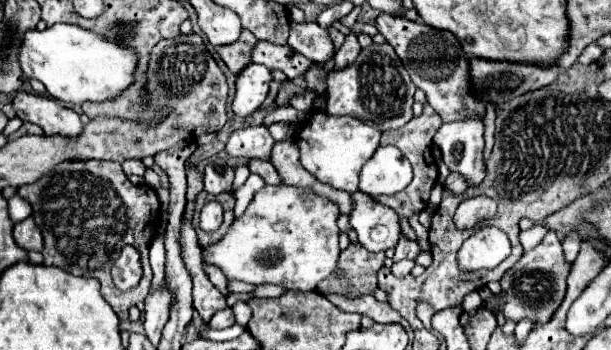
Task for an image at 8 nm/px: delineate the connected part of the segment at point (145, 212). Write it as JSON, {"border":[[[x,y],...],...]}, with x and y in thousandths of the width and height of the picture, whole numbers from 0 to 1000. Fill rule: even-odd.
{"border":[[[170,457],[141,463],[98,463],[79,503],[56,526],[29,537],[29,554],[49,577],[52,623],[72,674],[72,754],[101,766],[111,783],[157,794],[167,811],[167,846],[193,897],[196,914],[209,909],[209,880],[242,846],[249,806],[249,766],[242,749],[242,697],[262,646],[262,571],[239,526],[216,526],[200,491],[196,469]],[[203,703],[219,703],[236,754],[236,789],[226,817],[208,831],[193,829],[180,789],[180,737],[196,726]]]}

